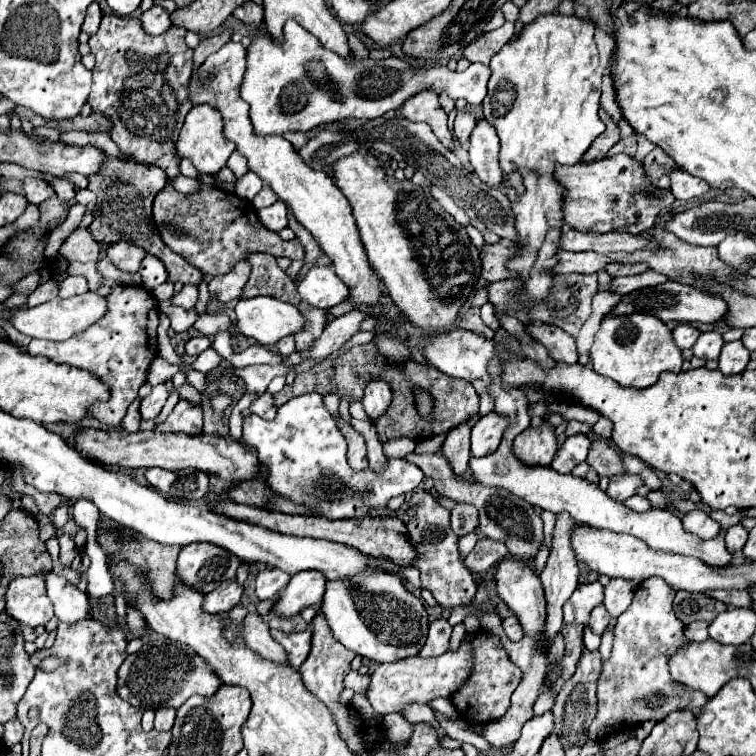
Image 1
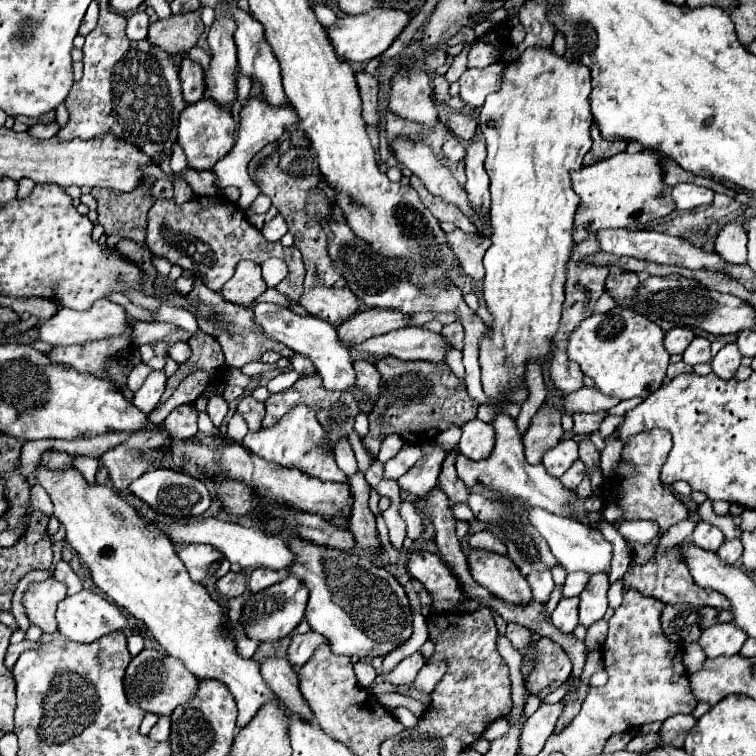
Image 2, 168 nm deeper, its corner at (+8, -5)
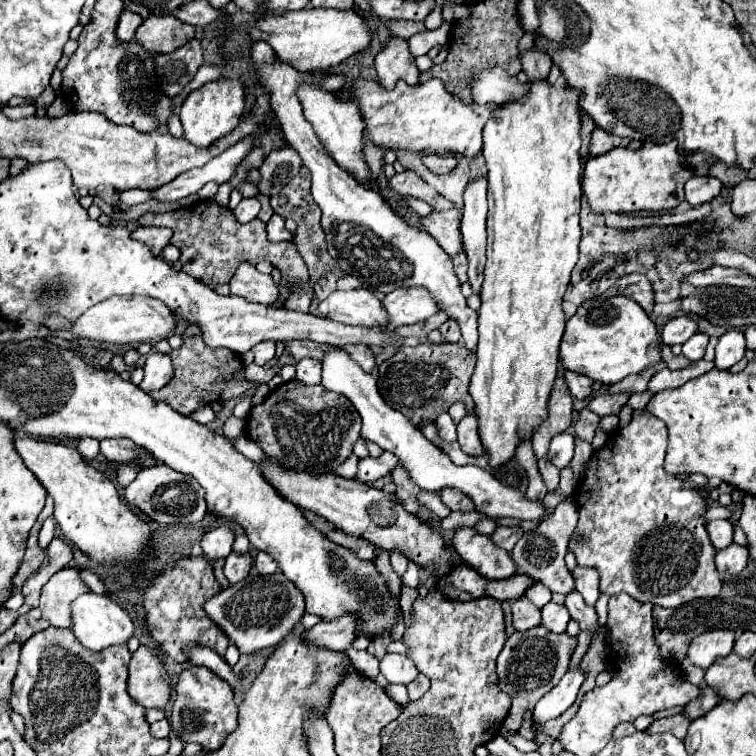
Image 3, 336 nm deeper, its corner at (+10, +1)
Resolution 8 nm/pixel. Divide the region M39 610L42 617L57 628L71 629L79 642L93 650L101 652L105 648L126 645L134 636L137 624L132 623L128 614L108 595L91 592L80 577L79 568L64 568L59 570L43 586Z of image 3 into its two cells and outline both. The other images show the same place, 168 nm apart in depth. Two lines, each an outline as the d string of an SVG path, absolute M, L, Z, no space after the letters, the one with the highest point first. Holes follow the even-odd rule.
M79 568L59 570L43 586L39 599L42 617L48 620L51 626L71 629L72 601L85 592L91 590L80 577Z
M85 592L72 601L72 633L79 642L93 650L101 652L105 648L117 645L126 645L130 638L134 636L137 624L132 623L128 614L108 595L99 595L94 592Z

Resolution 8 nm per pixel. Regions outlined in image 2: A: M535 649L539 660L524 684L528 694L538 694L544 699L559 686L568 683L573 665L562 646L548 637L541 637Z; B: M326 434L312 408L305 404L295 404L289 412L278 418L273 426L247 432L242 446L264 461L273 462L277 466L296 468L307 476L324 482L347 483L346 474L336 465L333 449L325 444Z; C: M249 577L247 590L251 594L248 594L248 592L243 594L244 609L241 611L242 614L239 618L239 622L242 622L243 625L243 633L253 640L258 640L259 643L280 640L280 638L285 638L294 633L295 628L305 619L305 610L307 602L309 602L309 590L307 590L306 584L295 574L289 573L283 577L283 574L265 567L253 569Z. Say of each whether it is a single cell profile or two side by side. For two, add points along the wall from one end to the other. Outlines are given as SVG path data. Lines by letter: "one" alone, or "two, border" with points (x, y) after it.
A: one
B: one
C: two, border (282, 576), (272, 585), (256, 593), (251, 593)

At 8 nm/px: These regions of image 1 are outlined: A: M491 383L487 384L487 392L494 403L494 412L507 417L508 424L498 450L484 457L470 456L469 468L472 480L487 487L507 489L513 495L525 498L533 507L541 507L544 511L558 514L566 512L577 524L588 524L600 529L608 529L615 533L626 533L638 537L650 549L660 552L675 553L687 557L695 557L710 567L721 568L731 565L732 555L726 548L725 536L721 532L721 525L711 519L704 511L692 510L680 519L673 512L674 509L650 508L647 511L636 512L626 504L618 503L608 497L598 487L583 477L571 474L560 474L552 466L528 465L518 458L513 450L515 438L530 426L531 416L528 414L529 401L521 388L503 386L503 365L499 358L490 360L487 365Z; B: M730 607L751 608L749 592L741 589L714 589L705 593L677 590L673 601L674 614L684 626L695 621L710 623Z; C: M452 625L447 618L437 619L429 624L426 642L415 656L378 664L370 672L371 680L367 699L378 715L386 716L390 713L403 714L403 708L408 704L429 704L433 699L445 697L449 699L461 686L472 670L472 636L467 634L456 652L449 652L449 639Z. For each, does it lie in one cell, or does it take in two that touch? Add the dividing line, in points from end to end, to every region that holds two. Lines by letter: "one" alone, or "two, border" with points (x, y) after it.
A: two, border (682, 521), (685, 530), (705, 539), (713, 538), (721, 533)
B: two, border (704, 594), (721, 600), (728, 607)
C: two, border (448, 651), (446, 650), (435, 656), (423, 657), (417, 655)

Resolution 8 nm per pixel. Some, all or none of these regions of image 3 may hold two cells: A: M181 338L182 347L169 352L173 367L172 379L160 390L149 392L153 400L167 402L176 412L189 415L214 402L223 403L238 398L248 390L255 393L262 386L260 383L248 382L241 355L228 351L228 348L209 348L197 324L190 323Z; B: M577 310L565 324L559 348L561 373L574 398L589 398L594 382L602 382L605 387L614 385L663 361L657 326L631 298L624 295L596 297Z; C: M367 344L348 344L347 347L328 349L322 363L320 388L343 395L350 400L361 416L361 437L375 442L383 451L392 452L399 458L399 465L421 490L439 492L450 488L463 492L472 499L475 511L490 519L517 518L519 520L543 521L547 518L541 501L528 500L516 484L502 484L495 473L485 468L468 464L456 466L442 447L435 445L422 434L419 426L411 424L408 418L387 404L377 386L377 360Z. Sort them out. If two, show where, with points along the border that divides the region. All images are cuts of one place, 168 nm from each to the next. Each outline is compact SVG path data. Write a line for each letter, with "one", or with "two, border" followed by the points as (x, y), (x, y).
A: one
B: two, border (562, 370), (567, 369), (581, 373), (594, 381)
C: two, border (342, 349), (363, 369), (375, 372)

